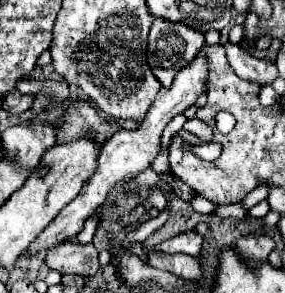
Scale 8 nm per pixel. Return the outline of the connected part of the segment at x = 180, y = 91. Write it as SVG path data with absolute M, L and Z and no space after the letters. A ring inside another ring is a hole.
M199 52L195 62L191 62L191 66L185 66L183 70L179 70L171 88L161 88L159 90L159 94L157 94L155 102L151 104L149 112L145 114L145 120L143 120L139 130L133 130L133 132L131 130L119 130L103 144L103 148L99 152L99 162L97 162L95 174L83 184L83 190L77 194L77 198L73 202L69 202L59 212L59 216L41 232L41 236L29 246L29 252L37 252L41 248L51 248L51 246L57 246L57 244L65 242L71 236L77 236L83 230L85 220L105 204L107 194L111 192L111 188L115 184L119 184L125 178L131 178L131 176L139 174L141 170L145 170L151 164L151 160L159 154L161 132L165 130L165 126L171 122L171 118L175 114L185 112L185 108L189 108L197 100L197 96L201 92L205 92L205 82L207 82L207 60L205 60L205 54Z

